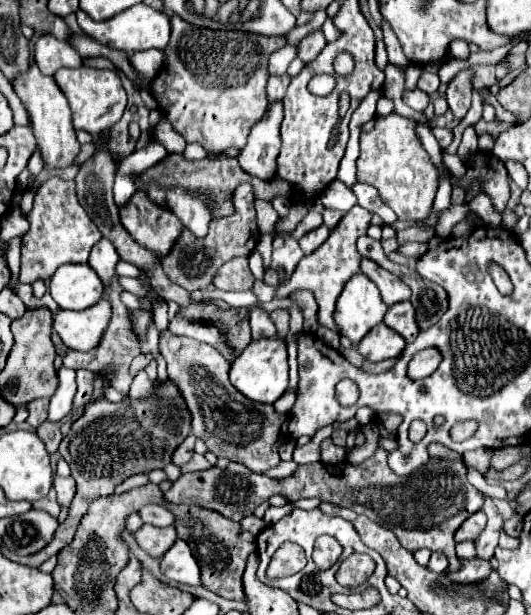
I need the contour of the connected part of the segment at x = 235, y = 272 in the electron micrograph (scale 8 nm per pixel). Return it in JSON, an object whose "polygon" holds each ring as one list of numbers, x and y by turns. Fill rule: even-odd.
{"polygon":[[236,257,218,269,212,283,222,291,250,291,254,281,256,279,248,267,248,257]]}

